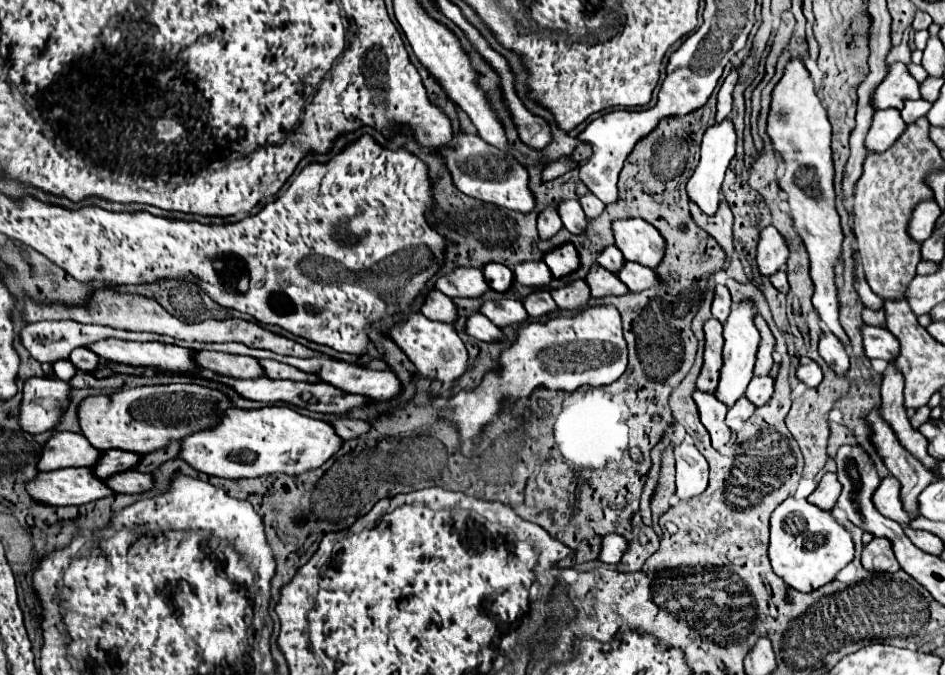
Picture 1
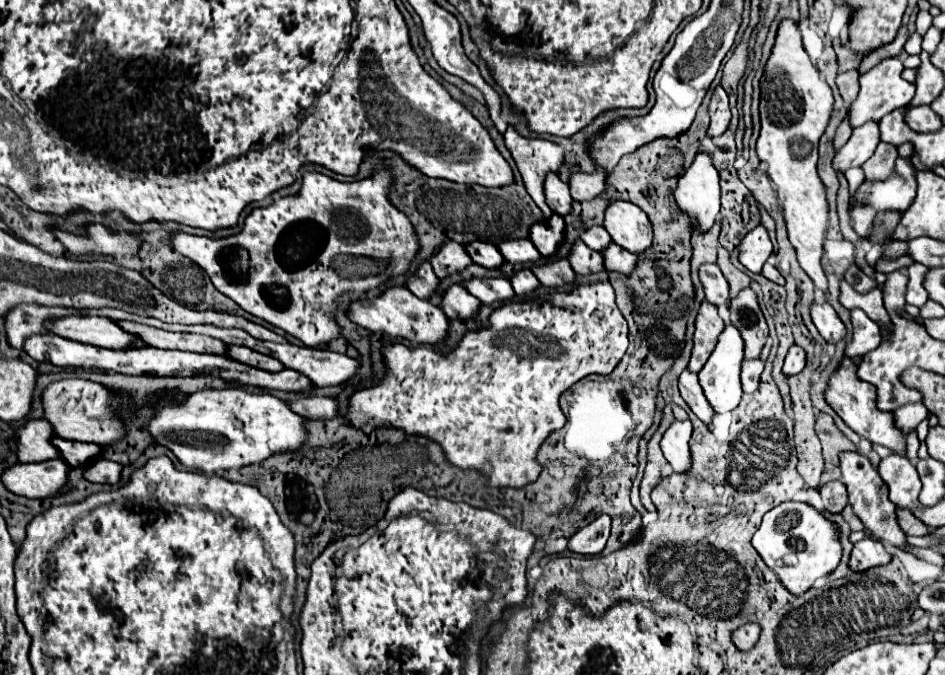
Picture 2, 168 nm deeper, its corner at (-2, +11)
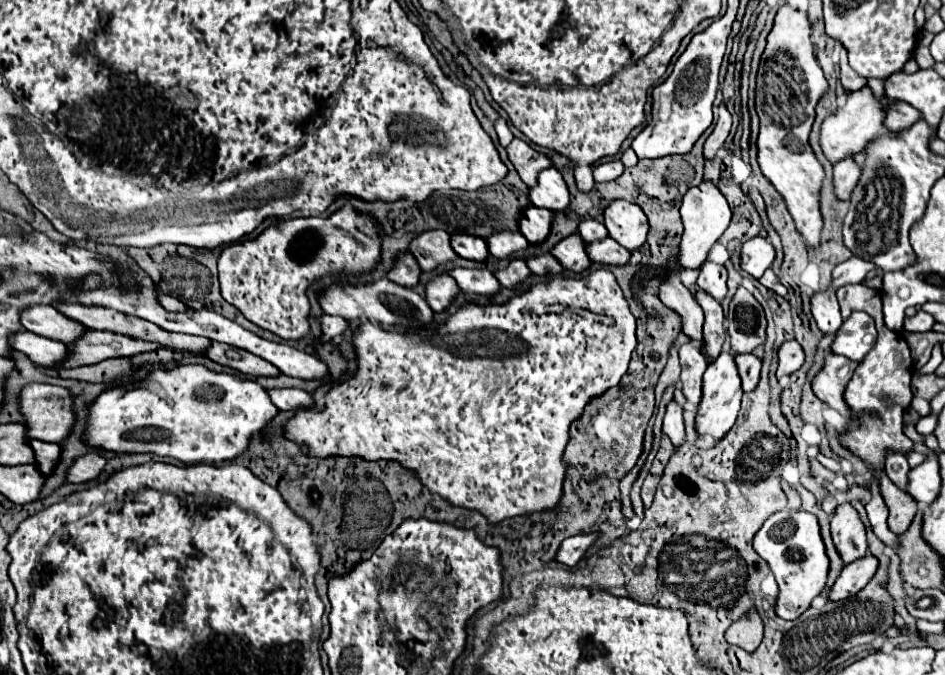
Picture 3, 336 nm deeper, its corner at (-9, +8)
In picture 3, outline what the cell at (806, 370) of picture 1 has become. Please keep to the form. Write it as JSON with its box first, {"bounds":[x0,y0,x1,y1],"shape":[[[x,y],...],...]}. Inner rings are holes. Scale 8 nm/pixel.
{"bounds":[777,341,805,379],"shape":[[[787,341],[781,349],[779,349],[779,367],[777,367],[777,379],[787,377],[795,371],[801,369],[801,365],[805,363],[805,353],[801,349],[801,345],[797,341]]]}

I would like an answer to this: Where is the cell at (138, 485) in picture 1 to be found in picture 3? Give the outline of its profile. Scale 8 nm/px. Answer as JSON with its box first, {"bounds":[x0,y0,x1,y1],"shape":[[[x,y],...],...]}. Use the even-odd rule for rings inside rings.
{"bounds":[67,453,107,483],"shape":[[[89,453],[77,459],[77,463],[71,467],[67,481],[69,483],[89,483],[99,477],[99,473],[105,469],[107,459],[103,459],[97,453]]]}

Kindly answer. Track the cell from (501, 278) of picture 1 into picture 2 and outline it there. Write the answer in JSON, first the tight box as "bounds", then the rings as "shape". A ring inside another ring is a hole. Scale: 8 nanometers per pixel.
{"bounds":[464,242,504,268],"shape":[[[470,242],[468,246],[464,246],[468,250],[468,256],[472,258],[472,262],[484,266],[484,268],[498,268],[502,266],[504,258],[498,252],[496,246],[492,246],[490,242]]]}

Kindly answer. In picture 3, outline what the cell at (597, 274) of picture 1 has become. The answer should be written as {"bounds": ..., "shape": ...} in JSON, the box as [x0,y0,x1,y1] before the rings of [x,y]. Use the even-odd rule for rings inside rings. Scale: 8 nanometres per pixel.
{"bounds":[551,233,591,273],"shape":[[[575,233],[575,235],[569,235],[563,241],[559,241],[551,253],[553,253],[553,257],[559,259],[559,263],[563,263],[565,269],[583,273],[591,267],[591,259],[589,259],[585,247],[587,247],[585,241],[579,237],[579,233]]]}

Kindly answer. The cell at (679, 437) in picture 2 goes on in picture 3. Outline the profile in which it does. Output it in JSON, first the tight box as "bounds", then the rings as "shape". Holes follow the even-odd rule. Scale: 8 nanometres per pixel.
{"bounds":[663,401,685,447],"shape":[[[671,401],[667,405],[667,413],[663,419],[663,433],[671,439],[673,447],[681,447],[685,443],[685,421],[683,421],[683,409]]]}

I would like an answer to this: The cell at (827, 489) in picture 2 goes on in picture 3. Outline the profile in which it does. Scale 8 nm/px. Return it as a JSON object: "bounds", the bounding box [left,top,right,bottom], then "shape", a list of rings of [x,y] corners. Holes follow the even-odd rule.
{"bounds":[831,503,868,565],"shape":[[[849,503],[837,505],[831,517],[831,537],[845,565],[865,557],[868,548],[865,525]]]}

